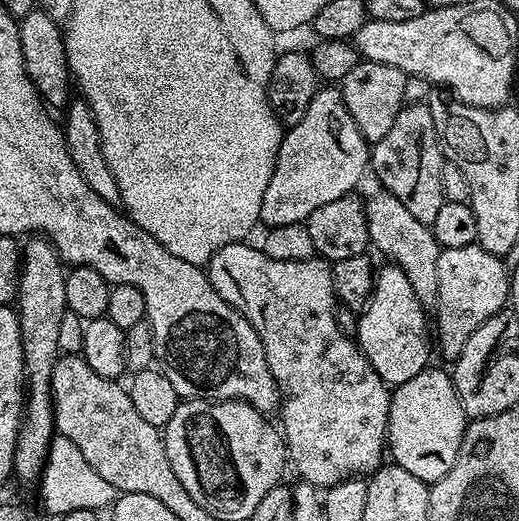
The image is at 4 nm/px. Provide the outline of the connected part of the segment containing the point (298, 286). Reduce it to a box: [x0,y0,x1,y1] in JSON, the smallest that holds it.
[205,241,392,488]

